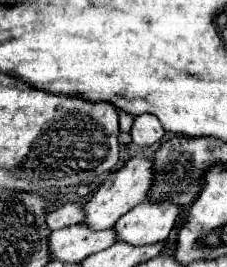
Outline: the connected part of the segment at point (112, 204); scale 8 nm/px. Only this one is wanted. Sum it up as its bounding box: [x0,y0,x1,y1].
[86,155,154,231]

